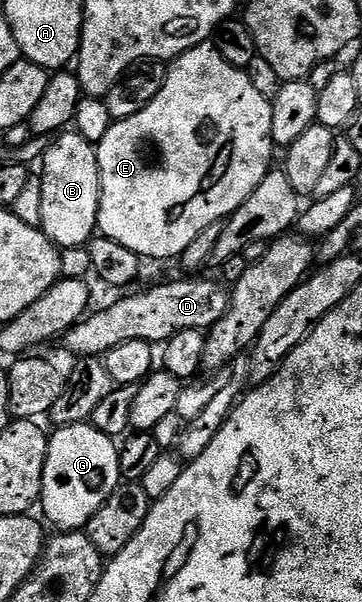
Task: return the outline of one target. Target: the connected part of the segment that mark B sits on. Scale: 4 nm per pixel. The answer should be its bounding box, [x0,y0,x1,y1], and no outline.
[38,129,100,248]

